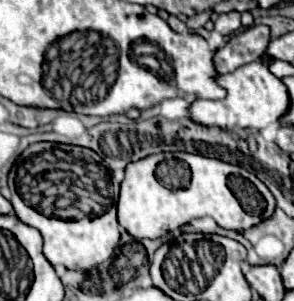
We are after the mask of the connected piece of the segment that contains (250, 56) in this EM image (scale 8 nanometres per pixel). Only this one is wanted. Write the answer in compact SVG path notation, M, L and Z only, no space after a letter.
M254 24L230 36L230 40L216 50L214 64L222 74L234 72L236 68L260 60L270 42L270 28L264 24Z

